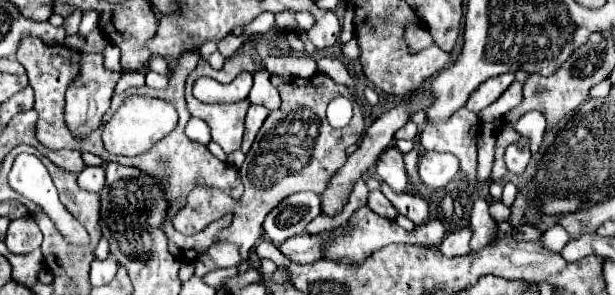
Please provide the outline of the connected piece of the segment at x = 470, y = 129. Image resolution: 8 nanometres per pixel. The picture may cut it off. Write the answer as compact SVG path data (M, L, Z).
M461 108L451 116L451 120L439 124L427 124L421 132L421 146L425 150L435 152L451 152L459 158L463 174L471 182L471 190L475 186L475 170L477 170L477 132L479 132L479 116Z

